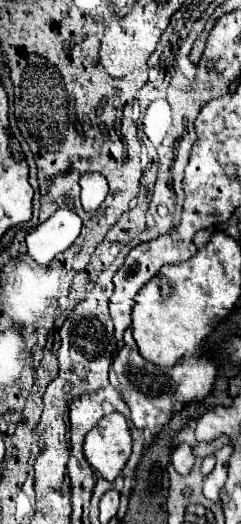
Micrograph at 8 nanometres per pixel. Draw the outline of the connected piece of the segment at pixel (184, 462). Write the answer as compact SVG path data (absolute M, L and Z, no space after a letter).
M180 443L180 445L172 451L170 457L172 457L170 461L172 461L174 469L176 469L180 475L188 475L188 473L192 471L192 467L194 467L194 461L196 461L194 449L192 449L192 445L188 445L188 443Z

